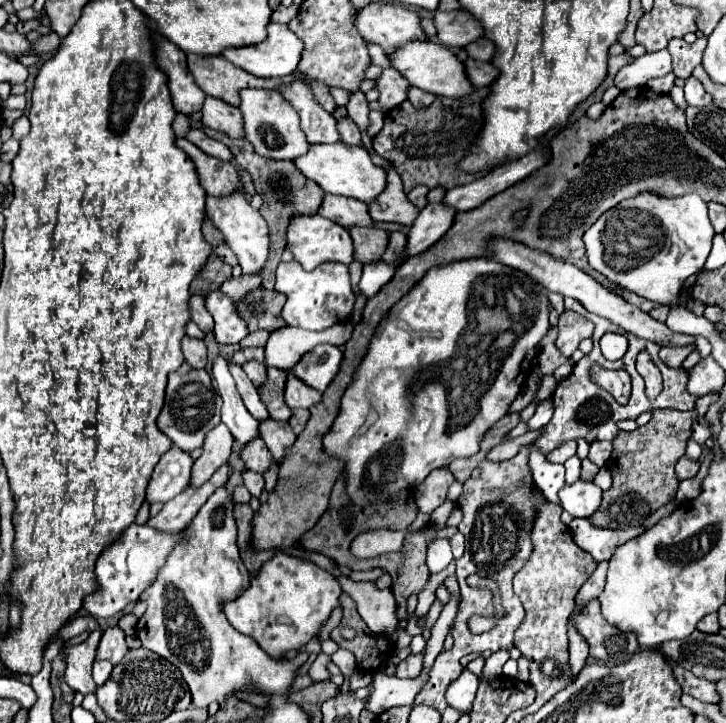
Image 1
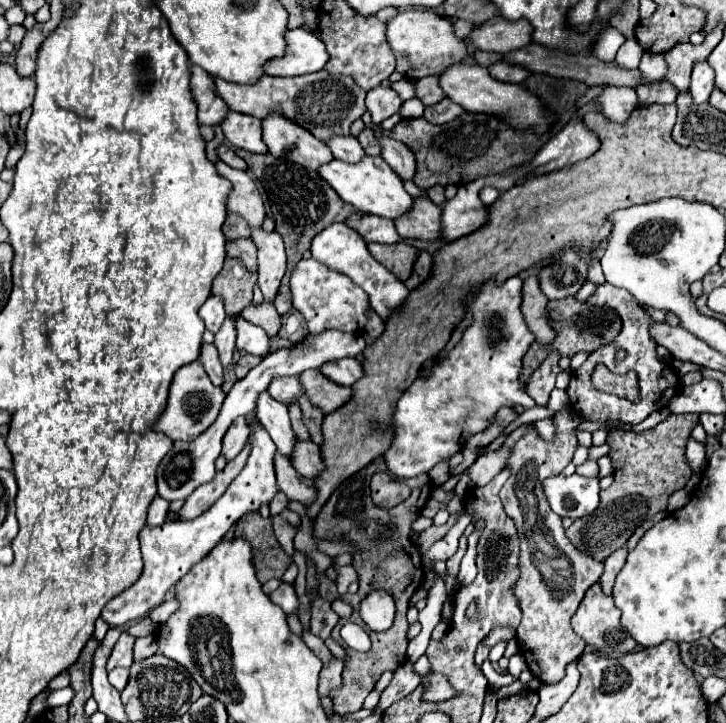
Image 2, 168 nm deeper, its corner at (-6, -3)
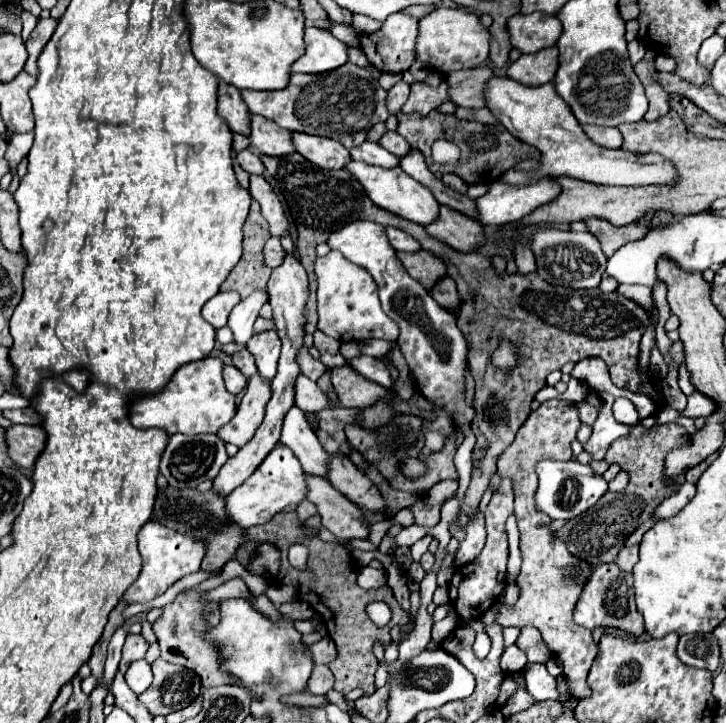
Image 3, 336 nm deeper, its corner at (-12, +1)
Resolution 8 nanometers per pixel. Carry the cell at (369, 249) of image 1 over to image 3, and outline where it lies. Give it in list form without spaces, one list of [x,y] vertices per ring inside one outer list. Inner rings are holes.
[[[420,250],[420,252],[398,252],[400,262],[404,264],[406,272],[416,278],[422,286],[432,290],[440,278],[446,276],[446,266],[440,258],[436,258],[432,252]]]

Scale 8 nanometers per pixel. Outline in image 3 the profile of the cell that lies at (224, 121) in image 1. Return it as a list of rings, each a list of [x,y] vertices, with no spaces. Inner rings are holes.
[[[252,116],[250,144],[266,156],[288,156],[296,152],[290,130],[276,126],[276,122],[272,120],[256,118],[256,116]]]

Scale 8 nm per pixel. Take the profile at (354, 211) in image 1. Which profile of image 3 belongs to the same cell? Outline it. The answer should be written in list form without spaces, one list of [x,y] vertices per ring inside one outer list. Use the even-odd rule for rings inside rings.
[[[386,228],[386,234],[390,238],[390,244],[400,250],[400,252],[416,252],[420,250],[420,242],[414,240],[410,234],[406,234],[404,230],[398,228]]]

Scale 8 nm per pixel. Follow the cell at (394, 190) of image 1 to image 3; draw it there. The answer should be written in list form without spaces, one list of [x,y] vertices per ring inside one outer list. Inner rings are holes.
[[[442,206],[440,218],[432,226],[426,226],[426,230],[434,238],[440,238],[444,244],[448,244],[454,250],[464,252],[464,254],[478,250],[486,242],[484,228],[476,220],[472,220],[448,206]]]

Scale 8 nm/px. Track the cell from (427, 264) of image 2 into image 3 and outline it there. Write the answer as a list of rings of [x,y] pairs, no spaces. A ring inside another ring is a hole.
[[[446,276],[446,278],[442,278],[436,286],[434,286],[434,290],[430,292],[432,294],[432,298],[436,298],[436,302],[440,304],[440,306],[444,306],[446,310],[450,310],[452,314],[460,314],[460,306],[462,306],[462,302],[460,302],[460,296],[458,296],[458,292],[456,292],[456,282],[450,278],[450,276]]]

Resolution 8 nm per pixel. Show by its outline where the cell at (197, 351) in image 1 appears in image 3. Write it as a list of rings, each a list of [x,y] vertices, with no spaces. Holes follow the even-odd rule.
[[[228,364],[228,366],[224,366],[224,382],[232,394],[240,394],[246,388],[248,378],[236,366]]]

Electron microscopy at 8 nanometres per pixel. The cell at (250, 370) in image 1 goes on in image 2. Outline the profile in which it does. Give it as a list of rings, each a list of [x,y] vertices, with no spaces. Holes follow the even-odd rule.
[[[282,376],[282,378],[272,378],[272,382],[268,384],[268,392],[274,400],[290,404],[294,400],[298,400],[298,396],[304,394],[298,378],[290,378],[290,376]]]

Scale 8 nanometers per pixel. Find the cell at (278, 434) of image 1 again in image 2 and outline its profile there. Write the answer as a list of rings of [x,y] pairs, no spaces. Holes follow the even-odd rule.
[[[296,440],[290,462],[292,462],[294,470],[298,470],[298,474],[302,474],[306,478],[314,478],[324,468],[324,464],[320,460],[320,450],[310,440]]]

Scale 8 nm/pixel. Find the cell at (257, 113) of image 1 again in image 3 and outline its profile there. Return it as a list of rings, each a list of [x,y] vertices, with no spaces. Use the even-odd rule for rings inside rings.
[[[294,134],[296,150],[324,170],[342,170],[352,158],[350,152],[332,138],[316,138],[310,134]]]

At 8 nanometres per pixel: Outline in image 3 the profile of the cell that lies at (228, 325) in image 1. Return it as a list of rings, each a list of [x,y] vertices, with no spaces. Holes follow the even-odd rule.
[[[268,330],[268,332],[262,332],[258,336],[252,336],[250,342],[246,344],[246,348],[256,358],[258,372],[266,380],[272,380],[276,376],[278,358],[280,358],[280,338],[278,338],[278,334],[274,330]]]

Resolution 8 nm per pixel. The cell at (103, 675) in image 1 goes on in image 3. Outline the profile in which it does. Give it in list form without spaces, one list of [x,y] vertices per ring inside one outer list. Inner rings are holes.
[[[146,660],[132,662],[132,666],[126,670],[126,682],[136,694],[146,692],[148,686],[152,684],[152,668],[150,668],[150,664]]]

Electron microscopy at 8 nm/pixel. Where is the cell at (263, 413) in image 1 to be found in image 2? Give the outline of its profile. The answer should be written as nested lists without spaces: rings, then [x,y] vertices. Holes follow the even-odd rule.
[[[260,392],[256,400],[256,418],[266,428],[274,444],[278,446],[278,452],[284,456],[290,456],[292,446],[296,442],[296,436],[290,428],[288,410],[282,402],[270,398],[268,392]]]

